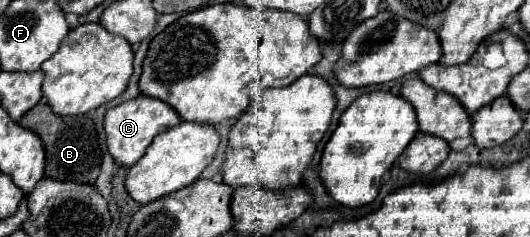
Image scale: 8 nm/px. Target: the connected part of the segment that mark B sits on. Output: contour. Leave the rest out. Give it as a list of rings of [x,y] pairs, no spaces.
[[[38,103],[18,123],[22,123],[22,127],[28,127],[40,135],[44,149],[46,149],[46,177],[52,177],[58,181],[94,185],[94,181],[98,179],[98,173],[100,173],[100,165],[102,165],[102,151],[100,151],[94,121],[90,117],[86,117],[86,115],[62,117],[62,115],[56,115],[48,107],[48,103]]]

